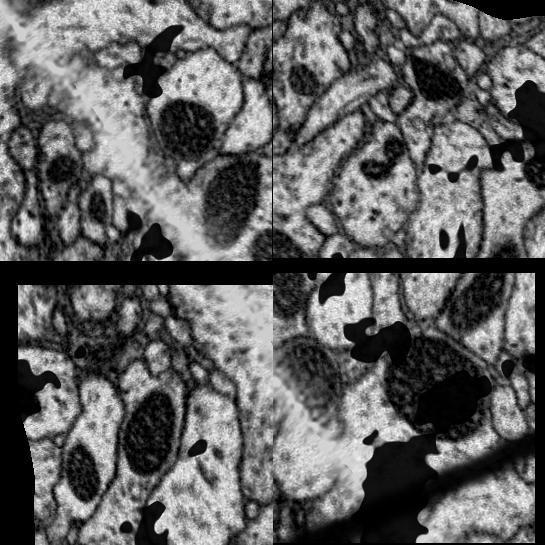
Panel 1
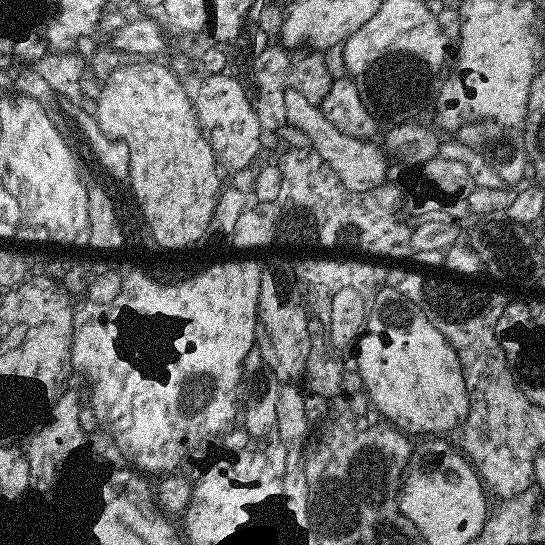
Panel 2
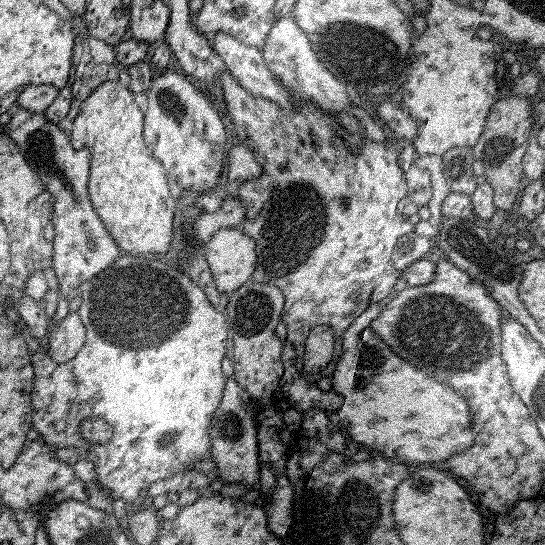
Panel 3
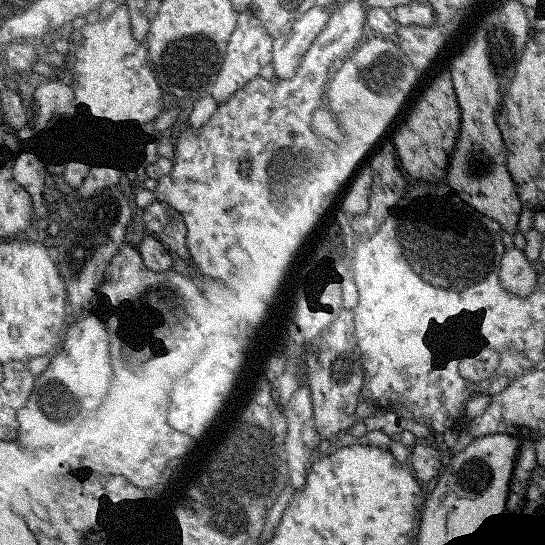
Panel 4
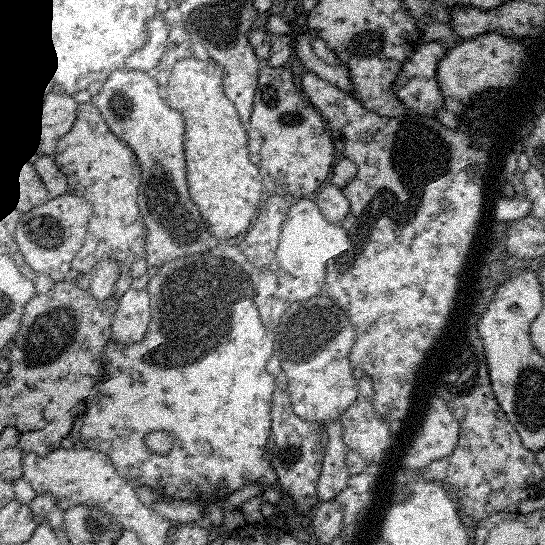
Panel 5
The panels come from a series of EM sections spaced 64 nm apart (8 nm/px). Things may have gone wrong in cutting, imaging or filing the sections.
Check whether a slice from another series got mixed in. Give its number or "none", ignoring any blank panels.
none

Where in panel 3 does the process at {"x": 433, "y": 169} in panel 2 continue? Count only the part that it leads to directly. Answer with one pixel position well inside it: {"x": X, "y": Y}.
{"x": 418, "y": 188}

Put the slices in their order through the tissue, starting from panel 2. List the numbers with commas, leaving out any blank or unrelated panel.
2, 3, 4, 1, 5

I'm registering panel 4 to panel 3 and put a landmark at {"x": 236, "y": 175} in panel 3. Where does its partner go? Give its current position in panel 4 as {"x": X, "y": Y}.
{"x": 337, "y": 135}

